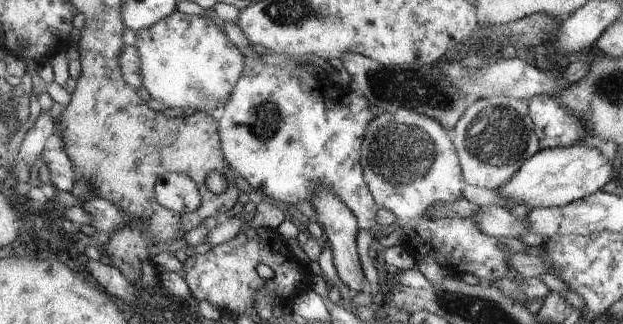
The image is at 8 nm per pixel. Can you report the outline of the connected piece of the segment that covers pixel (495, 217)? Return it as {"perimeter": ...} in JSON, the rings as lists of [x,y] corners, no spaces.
{"perimeter":[[[498,205],[480,206],[480,210],[469,217],[480,231],[492,237],[520,237],[530,231],[528,219],[518,219],[510,213],[510,208]]]}

